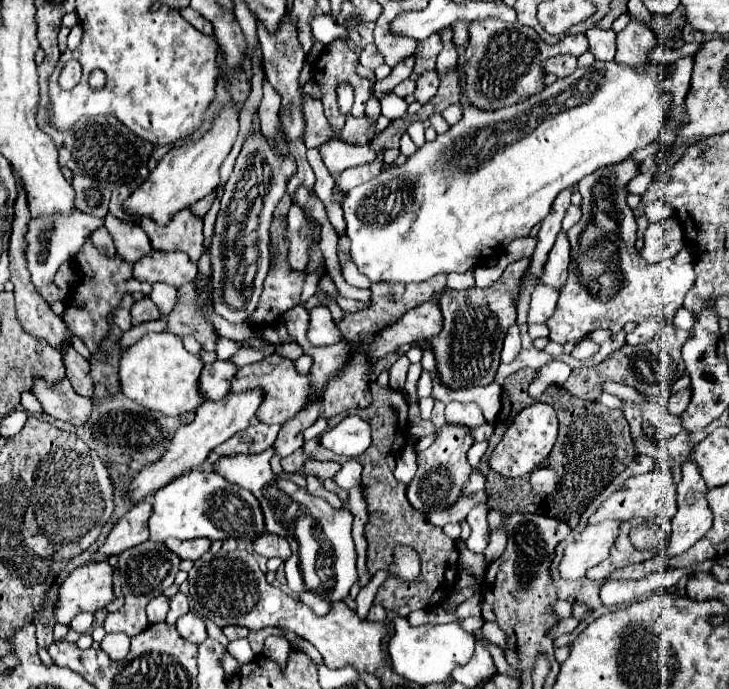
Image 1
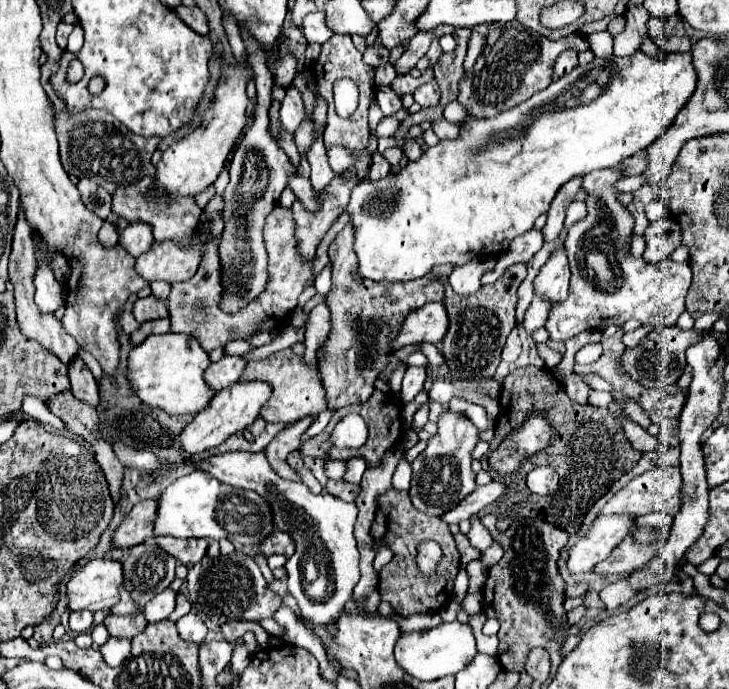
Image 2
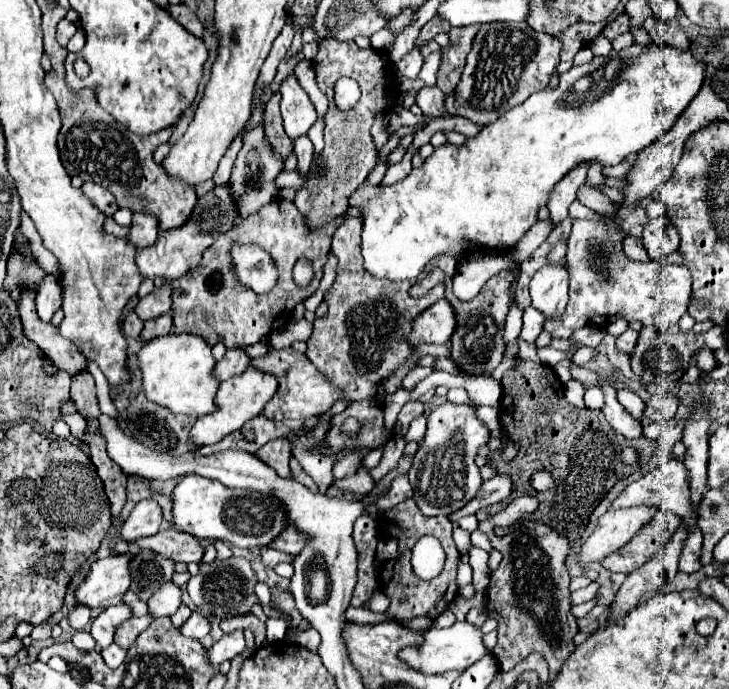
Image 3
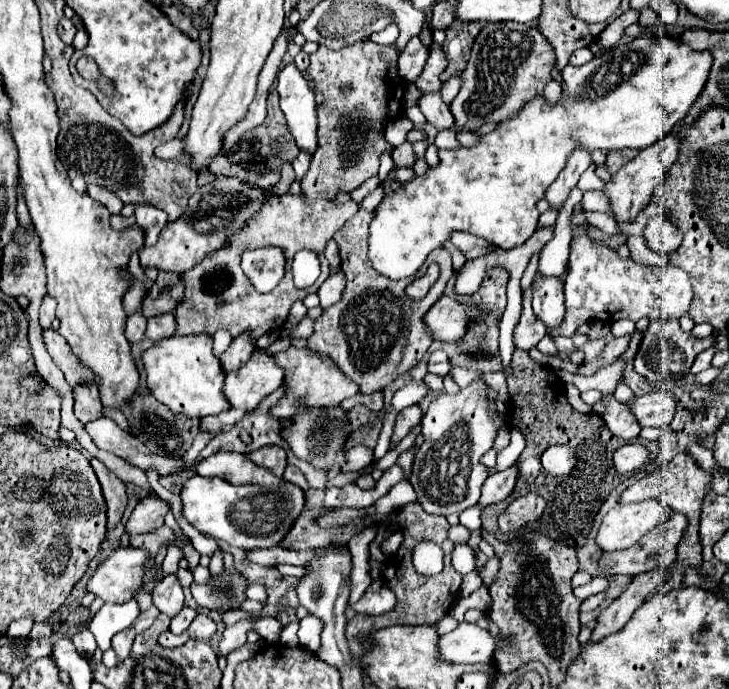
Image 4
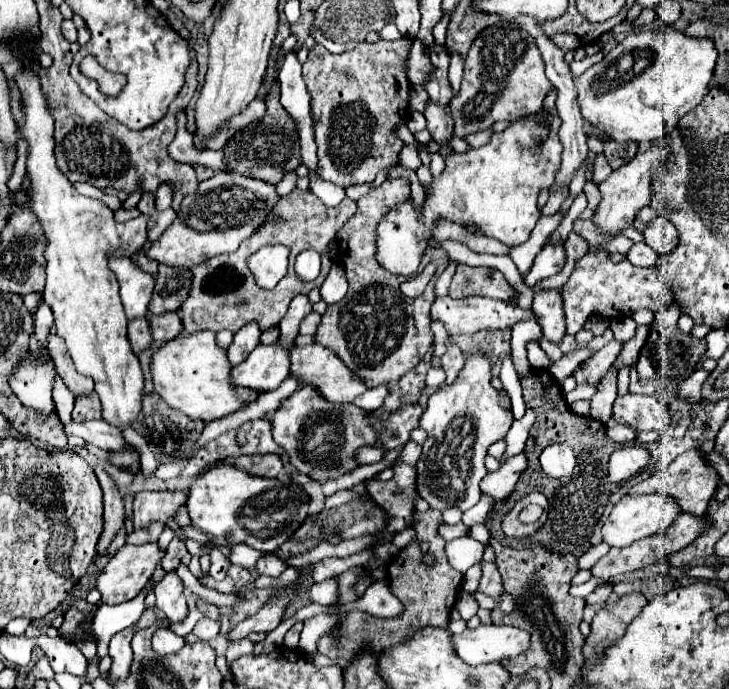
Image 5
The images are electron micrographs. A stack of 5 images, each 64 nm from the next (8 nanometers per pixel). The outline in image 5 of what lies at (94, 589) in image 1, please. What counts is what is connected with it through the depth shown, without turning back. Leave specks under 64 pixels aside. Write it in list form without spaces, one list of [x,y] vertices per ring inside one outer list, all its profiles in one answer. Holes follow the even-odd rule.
[[[124,544],[104,566],[104,570],[96,578],[96,590],[102,594],[102,602],[106,604],[122,604],[132,600],[148,582],[152,576],[156,564],[164,558],[164,552],[160,552],[158,544],[142,544],[142,546],[132,546]]]

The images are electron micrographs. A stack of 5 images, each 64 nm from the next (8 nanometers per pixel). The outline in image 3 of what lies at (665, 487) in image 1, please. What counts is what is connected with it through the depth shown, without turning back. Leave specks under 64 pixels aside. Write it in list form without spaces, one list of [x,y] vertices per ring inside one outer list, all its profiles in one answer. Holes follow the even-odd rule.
[[[670,460],[662,466],[656,466],[652,472],[640,476],[636,482],[630,482],[626,486],[626,490],[610,504],[608,510],[616,510],[616,508],[632,508],[632,506],[648,506],[648,508],[656,508],[656,510],[670,510],[672,514],[686,518],[686,520],[694,520],[696,524],[696,516],[688,516],[688,480],[684,480],[684,464],[680,464],[680,460]]]

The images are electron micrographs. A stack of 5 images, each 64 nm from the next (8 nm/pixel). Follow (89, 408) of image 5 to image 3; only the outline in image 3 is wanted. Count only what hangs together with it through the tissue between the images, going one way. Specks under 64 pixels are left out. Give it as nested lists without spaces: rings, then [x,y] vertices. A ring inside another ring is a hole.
[[[82,370],[82,372],[78,372],[78,374],[72,376],[70,398],[76,402],[78,410],[84,416],[100,416],[94,378],[92,378],[92,374],[88,370]]]

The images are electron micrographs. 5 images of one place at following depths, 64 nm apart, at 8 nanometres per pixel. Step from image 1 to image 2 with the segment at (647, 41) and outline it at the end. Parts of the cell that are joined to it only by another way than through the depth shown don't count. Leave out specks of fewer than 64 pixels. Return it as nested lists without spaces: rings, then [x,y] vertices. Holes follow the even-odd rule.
[[[628,6],[626,12],[626,28],[618,36],[614,36],[614,54],[616,56],[632,56],[640,50],[642,42],[648,38],[646,22],[650,14],[644,6]]]

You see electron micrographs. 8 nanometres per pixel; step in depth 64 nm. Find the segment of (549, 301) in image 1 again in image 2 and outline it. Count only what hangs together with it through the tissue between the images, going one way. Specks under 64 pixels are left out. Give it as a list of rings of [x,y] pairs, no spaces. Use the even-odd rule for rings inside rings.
[[[538,295],[533,297],[526,311],[526,320],[524,320],[524,328],[528,330],[528,334],[532,334],[536,328],[545,325],[551,309],[552,304],[545,298]]]

